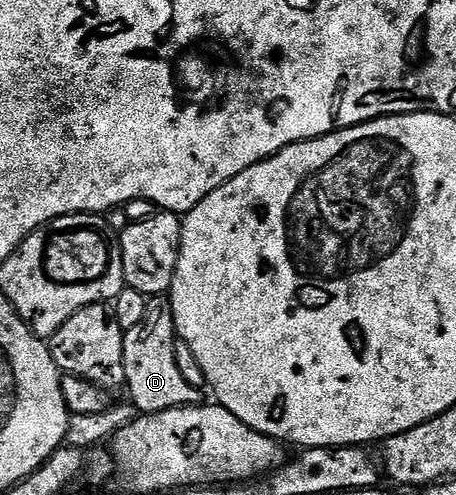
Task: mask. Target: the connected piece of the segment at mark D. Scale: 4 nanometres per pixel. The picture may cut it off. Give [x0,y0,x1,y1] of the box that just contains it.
[122,295,201,414]

